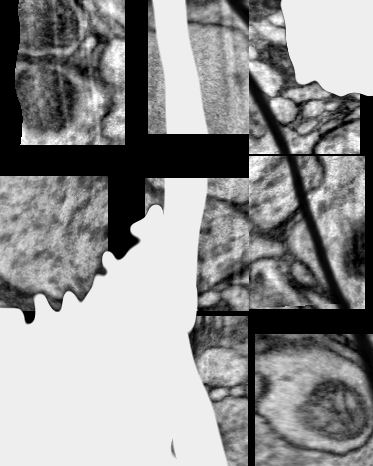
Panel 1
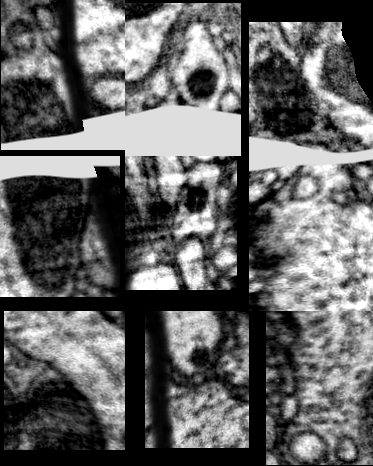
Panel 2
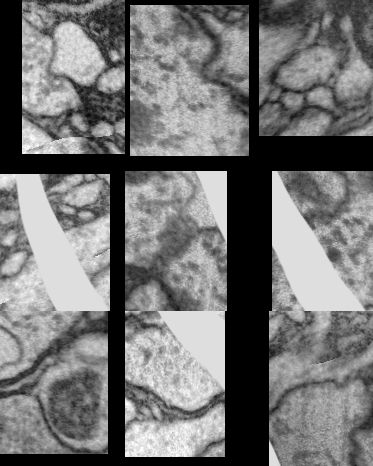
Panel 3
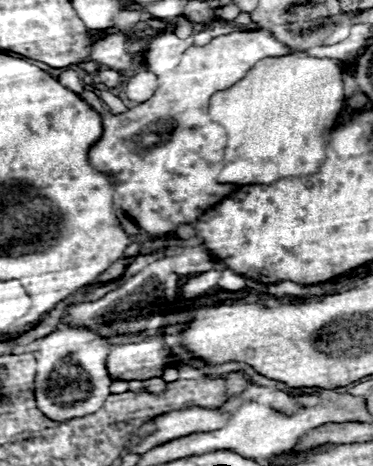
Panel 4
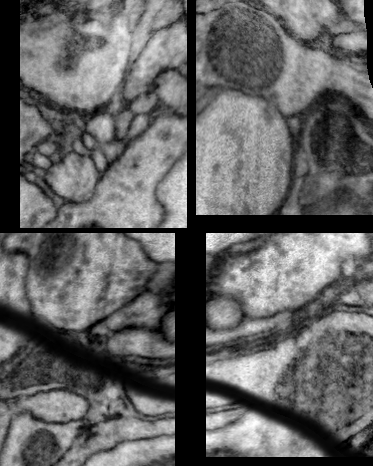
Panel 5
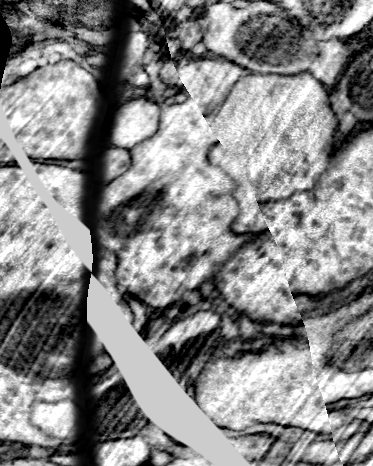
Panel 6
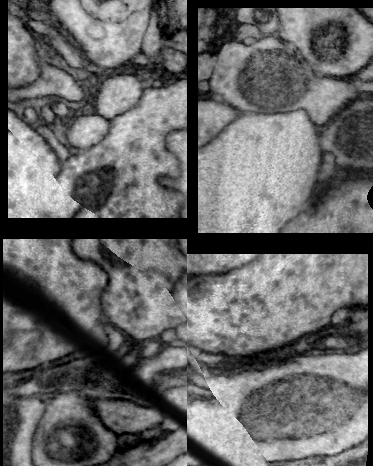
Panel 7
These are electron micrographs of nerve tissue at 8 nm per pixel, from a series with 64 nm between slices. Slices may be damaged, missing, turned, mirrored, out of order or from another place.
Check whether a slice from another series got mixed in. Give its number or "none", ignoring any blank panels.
2

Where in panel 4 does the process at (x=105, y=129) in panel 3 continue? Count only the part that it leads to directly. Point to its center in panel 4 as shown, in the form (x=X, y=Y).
(x=112, y=79)

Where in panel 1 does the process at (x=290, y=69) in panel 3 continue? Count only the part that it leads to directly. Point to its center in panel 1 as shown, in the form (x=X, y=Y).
(x=219, y=367)

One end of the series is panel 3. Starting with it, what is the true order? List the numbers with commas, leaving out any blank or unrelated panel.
3, 1, 4, 6, 7, 5

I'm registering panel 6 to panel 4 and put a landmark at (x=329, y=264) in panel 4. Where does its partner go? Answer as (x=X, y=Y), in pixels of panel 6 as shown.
(x=347, y=275)

